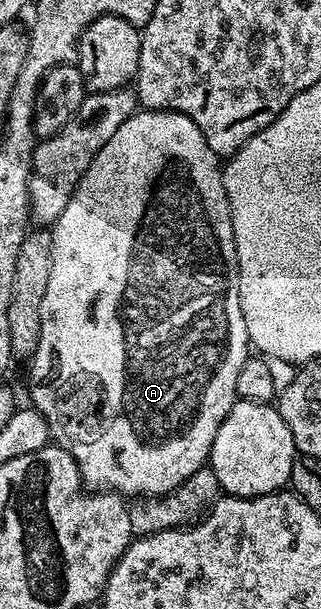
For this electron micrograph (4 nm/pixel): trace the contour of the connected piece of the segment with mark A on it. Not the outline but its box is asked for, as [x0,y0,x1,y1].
[27,110,249,497]

